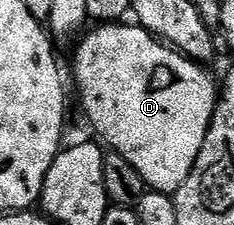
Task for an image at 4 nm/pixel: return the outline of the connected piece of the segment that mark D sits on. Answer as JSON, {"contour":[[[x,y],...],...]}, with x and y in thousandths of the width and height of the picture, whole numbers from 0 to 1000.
{"contour":[[[483,102],[474,111],[427,111],[389,147],[363,142],[338,169],[325,218],[325,396],[342,409],[342,431],[359,444],[359,502],[376,516],[376,538],[402,569],[427,587],[423,622],[474,676],[521,689],[521,707],[538,707],[568,733],[573,760],[590,760],[590,778],[607,778],[620,827],[637,844],[675,858],[714,858],[744,867],[778,831],[778,813],[795,813],[795,796],[812,778],[812,760],[829,742],[829,724],[846,707],[846,689],[863,671],[863,636],[889,596],[889,569],[906,542],[906,516],[923,489],[932,444],[932,360],[885,324],[876,293],[850,271],[821,271],[782,236],[714,204],[697,182],[650,160],[624,133],[598,124],[594,107],[560,102]]]}

